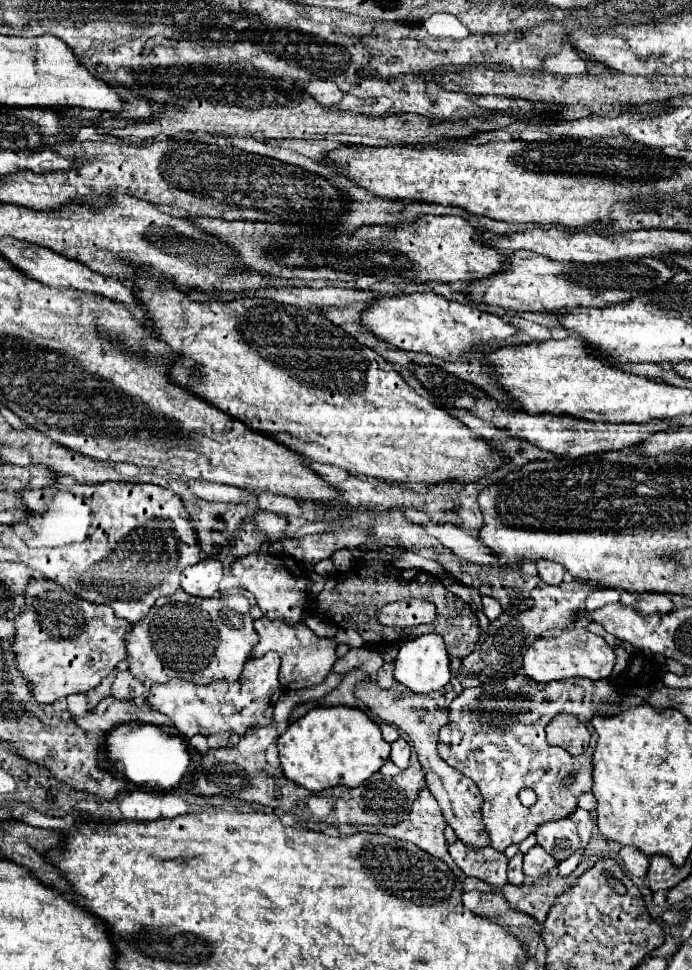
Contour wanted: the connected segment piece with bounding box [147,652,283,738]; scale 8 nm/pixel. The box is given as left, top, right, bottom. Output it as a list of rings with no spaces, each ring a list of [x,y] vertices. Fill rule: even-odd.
[[[271,652],[263,658],[249,658],[237,682],[211,682],[207,686],[197,686],[193,682],[171,680],[165,684],[153,684],[147,702],[161,714],[173,720],[173,726],[181,736],[191,738],[195,734],[211,736],[225,730],[233,730],[243,736],[251,726],[269,726],[273,722],[273,706],[279,700],[283,688],[279,684],[279,654]]]

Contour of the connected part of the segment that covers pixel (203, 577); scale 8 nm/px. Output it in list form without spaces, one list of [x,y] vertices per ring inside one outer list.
[[[205,558],[193,566],[187,566],[181,574],[181,588],[191,596],[217,596],[221,582],[221,564],[215,558]]]

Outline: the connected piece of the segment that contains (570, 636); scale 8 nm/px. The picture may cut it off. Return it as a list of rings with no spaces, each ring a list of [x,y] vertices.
[[[569,626],[561,630],[559,636],[539,638],[525,652],[523,674],[535,678],[537,682],[553,682],[567,678],[589,678],[589,680],[605,680],[611,676],[615,664],[613,648],[597,634],[591,634],[587,628]]]

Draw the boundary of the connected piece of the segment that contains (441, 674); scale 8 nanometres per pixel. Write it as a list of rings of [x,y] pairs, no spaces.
[[[423,634],[415,640],[403,642],[395,660],[395,680],[419,694],[443,690],[451,680],[451,664],[443,638],[439,638],[439,634]]]

